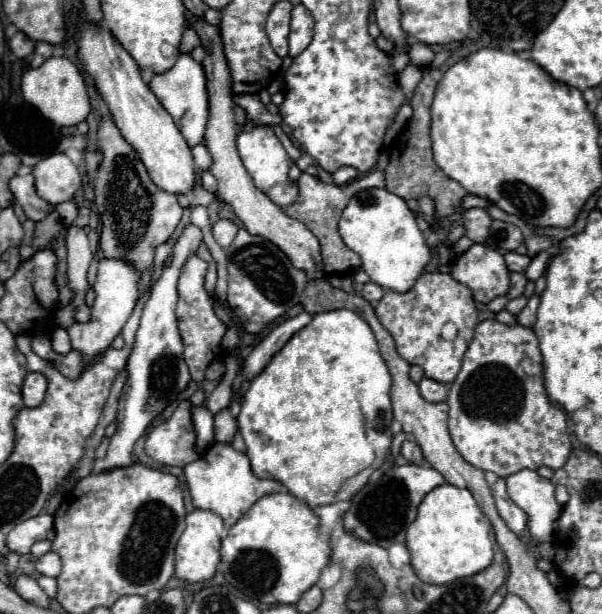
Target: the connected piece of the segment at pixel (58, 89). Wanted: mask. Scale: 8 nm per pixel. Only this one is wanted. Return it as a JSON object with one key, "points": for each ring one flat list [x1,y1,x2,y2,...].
{"points":[[47,58,39,68,27,70,21,78,23,98,57,126,77,126,89,114,89,96,77,66,69,58]]}

